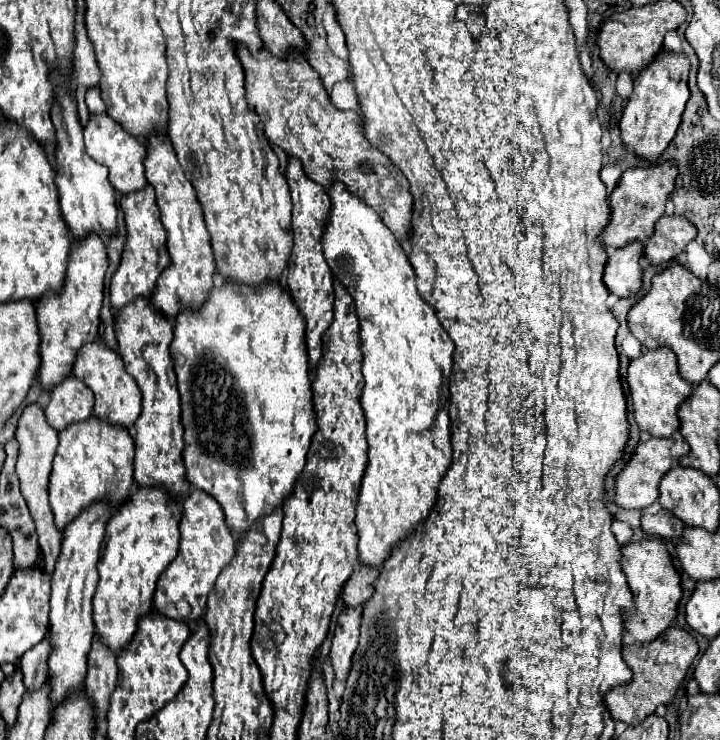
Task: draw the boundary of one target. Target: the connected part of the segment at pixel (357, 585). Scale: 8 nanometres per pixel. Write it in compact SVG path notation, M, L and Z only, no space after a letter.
M361 565L345 583L343 587L343 601L347 607L363 607L369 597L373 597L373 583L377 579L375 569L369 569L365 565Z

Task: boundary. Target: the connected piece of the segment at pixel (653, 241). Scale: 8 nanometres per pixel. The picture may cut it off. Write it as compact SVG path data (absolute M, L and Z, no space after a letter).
M663 215L657 225L653 237L645 245L645 257L651 261L651 265L661 265L673 261L677 255L681 255L689 241L697 237L697 229L691 221L685 217Z

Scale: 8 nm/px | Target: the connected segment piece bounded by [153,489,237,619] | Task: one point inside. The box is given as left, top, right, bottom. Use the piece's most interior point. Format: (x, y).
(207, 544)

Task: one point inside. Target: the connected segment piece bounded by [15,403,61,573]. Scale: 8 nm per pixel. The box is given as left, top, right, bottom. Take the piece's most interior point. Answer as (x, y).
(38, 440)

